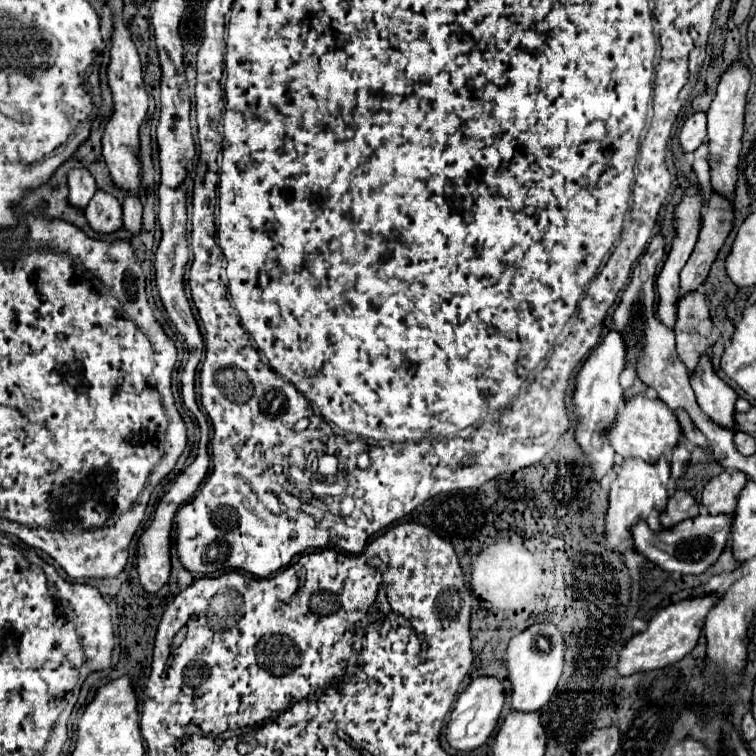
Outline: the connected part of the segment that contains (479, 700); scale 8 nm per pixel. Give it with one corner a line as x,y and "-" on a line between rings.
491,676
475,678
461,692
461,696
457,698
453,712
449,716
449,724
445,730
445,738
447,738
449,746
457,752
471,752
471,750
479,748
481,744
485,744
497,726
503,704
505,704
505,694
503,694
503,686
497,678
491,678

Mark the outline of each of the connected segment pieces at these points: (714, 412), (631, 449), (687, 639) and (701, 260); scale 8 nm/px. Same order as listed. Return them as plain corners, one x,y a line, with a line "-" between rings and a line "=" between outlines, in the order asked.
705,352
701,356
701,360
695,368
695,374
691,372
689,380
691,380
691,388
695,390
697,404
703,408
703,412
715,424
721,424
723,428
733,430
733,426
735,426
733,414
735,414
737,394
727,382
723,382
715,374
715,370
711,366
711,354
709,352
=
637,394
623,402
621,410
615,416
615,424
607,430
607,440
611,448
623,458
635,456
643,458
645,462
655,462
661,454
667,454
675,448
681,434
683,432
675,414
669,408
665,408
665,404
659,398
647,398
645,394
=
709,594
709,596
697,598
697,600
681,600
677,604
671,604
667,608
659,610
653,616
653,620
649,620
647,630
631,636
631,640
627,640
627,644
623,644
623,652
619,652
619,676
631,676
637,672
665,668
669,664
679,662
683,656
687,656
695,648
695,644
703,632
705,616
717,598
719,598
717,594
=
711,194
707,208
703,210
703,228
701,228
699,240
695,244
695,250
689,262
681,270
679,298
699,290
699,286
705,282
709,268
715,262
717,252
723,246
731,226
733,226
731,204
723,196

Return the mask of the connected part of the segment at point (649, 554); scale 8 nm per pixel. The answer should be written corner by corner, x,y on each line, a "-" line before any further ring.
719,514
719,516
697,516
691,520
683,520
683,524
675,524
675,528
663,528
659,532
651,532
651,528
641,520
641,524
635,524
631,528
635,550
655,566
659,566
665,572
679,572
679,574
701,574
705,572
723,552
729,540
733,516

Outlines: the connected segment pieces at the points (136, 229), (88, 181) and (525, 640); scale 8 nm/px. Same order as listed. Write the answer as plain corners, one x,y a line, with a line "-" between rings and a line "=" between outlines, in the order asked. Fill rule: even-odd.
127,196
123,202
123,222
125,222
125,230
131,232
131,236
137,236
141,232
141,216
143,216
143,208
141,202
137,198
=
77,168
77,170
69,172
69,202
75,208
85,210
95,192
97,192
97,186
95,186
95,180
89,174
89,170
=
551,622
533,624
525,632
511,638
511,642
507,646
507,654
505,654
507,678
511,682
511,710
515,710
515,712
537,712
543,704
549,702
549,698
551,698
553,690
557,688
557,682
563,674
563,654
565,654
565,644
563,644
561,632
-
539,636
549,640
549,644
551,644
549,652
541,652
537,648
535,640

